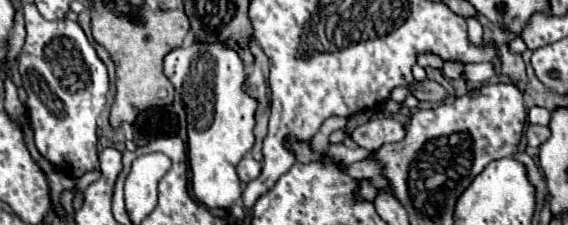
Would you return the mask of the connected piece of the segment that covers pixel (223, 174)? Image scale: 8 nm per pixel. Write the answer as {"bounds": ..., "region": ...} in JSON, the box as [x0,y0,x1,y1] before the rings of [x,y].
{"bounds":[163,41,259,209],"region":[[[193,41],[169,51],[163,67],[187,109],[193,193],[209,209],[231,207],[241,197],[241,183],[235,167],[255,143],[253,127],[259,105],[257,99],[243,89],[247,81],[243,59],[227,41]]]}

